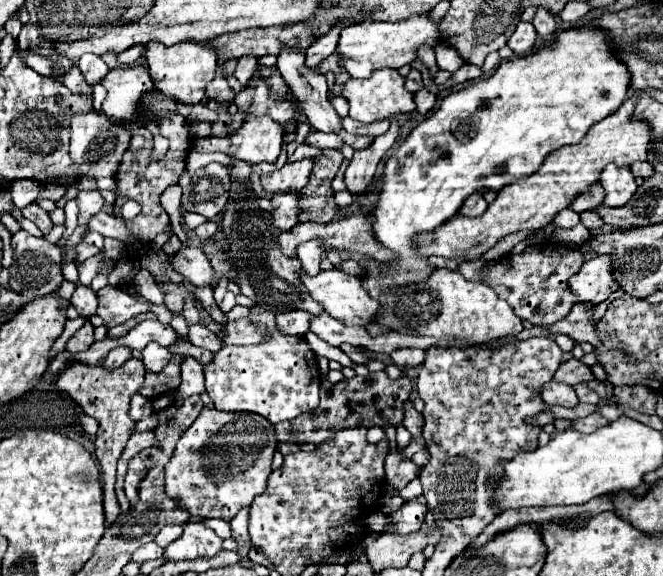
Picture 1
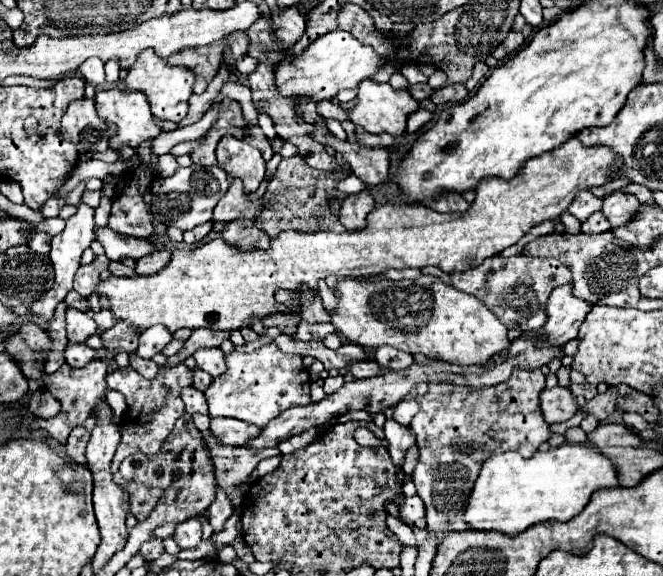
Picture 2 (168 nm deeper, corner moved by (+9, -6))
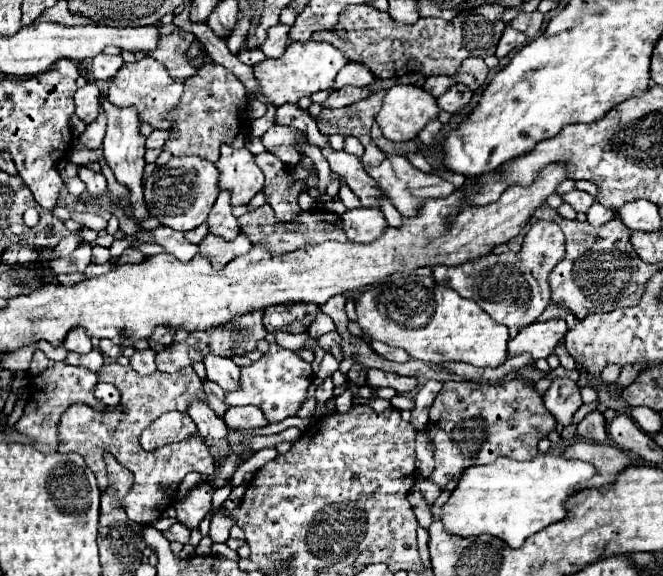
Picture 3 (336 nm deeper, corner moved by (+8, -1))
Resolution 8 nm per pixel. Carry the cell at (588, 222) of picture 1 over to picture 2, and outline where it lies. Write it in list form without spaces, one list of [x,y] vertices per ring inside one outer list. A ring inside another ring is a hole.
[[[596,211],[592,213],[584,223],[582,223],[582,233],[604,233],[604,231],[610,231],[610,223],[608,219],[602,215],[602,211]]]

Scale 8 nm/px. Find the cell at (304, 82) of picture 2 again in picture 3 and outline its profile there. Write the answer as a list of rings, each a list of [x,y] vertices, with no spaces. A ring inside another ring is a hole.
[[[307,40],[307,42],[291,42],[281,58],[275,58],[275,60],[267,58],[263,64],[257,64],[253,68],[253,74],[261,84],[261,92],[275,106],[281,106],[287,102],[299,102],[299,98],[303,98],[303,96],[311,96],[319,90],[331,88],[337,72],[347,64],[349,64],[349,60],[345,58],[343,50],[335,48],[329,42]]]

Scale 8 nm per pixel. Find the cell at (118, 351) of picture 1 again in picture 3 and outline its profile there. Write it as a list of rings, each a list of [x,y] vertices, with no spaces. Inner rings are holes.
[[[35,350],[33,362],[29,366],[29,396],[31,400],[27,400],[25,404],[25,412],[19,418],[19,422],[15,424],[15,428],[27,436],[31,436],[35,440],[35,446],[43,452],[55,452],[57,450],[57,428],[59,428],[59,420],[63,416],[63,412],[77,402],[83,402],[95,410],[109,410],[109,406],[105,406],[103,402],[99,402],[93,394],[95,386],[99,382],[97,372],[79,368],[79,366],[69,366],[65,362],[55,362],[49,360],[41,350]]]

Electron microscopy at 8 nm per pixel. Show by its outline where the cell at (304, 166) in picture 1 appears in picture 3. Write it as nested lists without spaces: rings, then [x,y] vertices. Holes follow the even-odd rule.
[[[223,190],[215,202],[215,206],[211,208],[209,212],[209,218],[207,218],[207,224],[209,224],[209,232],[213,234],[219,234],[227,240],[233,240],[237,234],[239,234],[239,224],[231,212],[231,192],[229,190]]]

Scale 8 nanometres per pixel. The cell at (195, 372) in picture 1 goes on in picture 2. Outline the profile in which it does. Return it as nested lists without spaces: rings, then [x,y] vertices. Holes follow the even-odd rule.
[[[184,387],[180,397],[182,397],[188,413],[208,415],[208,405],[206,405],[206,399],[204,399],[204,393],[202,393],[202,391],[198,391],[198,389],[194,389],[194,387]]]

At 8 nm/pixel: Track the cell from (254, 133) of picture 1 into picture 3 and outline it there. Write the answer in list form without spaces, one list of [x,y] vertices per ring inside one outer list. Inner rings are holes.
[[[221,146],[221,158],[215,164],[221,172],[221,190],[231,190],[231,204],[247,204],[263,188],[263,172],[255,164],[255,156],[247,148]]]

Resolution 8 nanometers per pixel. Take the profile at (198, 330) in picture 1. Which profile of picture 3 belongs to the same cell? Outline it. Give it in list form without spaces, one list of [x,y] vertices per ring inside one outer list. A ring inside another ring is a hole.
[[[207,354],[203,358],[207,368],[207,378],[217,382],[223,390],[235,390],[239,382],[239,366],[231,358],[223,358],[217,354]]]

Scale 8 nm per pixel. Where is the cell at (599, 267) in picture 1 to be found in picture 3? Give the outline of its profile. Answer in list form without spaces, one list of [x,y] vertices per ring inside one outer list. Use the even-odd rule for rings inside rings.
[[[551,318],[545,322],[533,322],[523,328],[513,340],[509,340],[509,354],[529,352],[533,360],[547,358],[555,346],[565,338],[567,322],[563,318]]]

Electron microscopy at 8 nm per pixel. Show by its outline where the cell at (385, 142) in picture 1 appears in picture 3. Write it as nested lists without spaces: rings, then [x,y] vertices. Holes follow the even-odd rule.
[[[357,208],[347,210],[343,216],[343,230],[351,242],[369,242],[379,238],[379,234],[387,228],[385,216],[379,208]]]

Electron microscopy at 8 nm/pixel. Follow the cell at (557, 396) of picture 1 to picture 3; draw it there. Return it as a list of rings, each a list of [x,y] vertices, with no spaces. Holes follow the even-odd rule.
[[[555,378],[549,390],[543,394],[543,404],[557,422],[567,426],[571,424],[573,414],[583,404],[579,396],[579,386],[569,378]]]

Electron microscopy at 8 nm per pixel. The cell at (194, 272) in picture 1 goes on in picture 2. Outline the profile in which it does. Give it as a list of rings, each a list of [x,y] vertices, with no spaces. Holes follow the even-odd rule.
[[[160,251],[160,253],[138,259],[134,265],[134,271],[138,275],[152,275],[152,273],[160,271],[168,261],[170,261],[170,251]]]

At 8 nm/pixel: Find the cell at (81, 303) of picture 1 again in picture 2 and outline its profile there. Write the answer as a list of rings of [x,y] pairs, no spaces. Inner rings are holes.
[[[68,309],[66,331],[68,331],[68,343],[84,343],[88,337],[96,335],[96,323],[86,313],[78,309]]]

